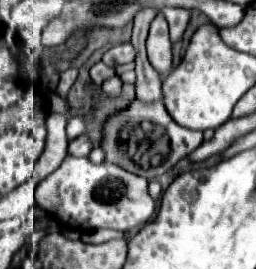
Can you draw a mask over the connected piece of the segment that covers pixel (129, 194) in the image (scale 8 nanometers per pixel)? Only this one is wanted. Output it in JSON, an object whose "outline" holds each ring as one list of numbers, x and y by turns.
{"outline":[[70,154,64,158,58,170,38,184,36,202,60,226,80,232,98,228,134,232,144,228,156,214,156,200,148,194,146,178,136,176,112,162,94,164,88,158,76,158]]}

